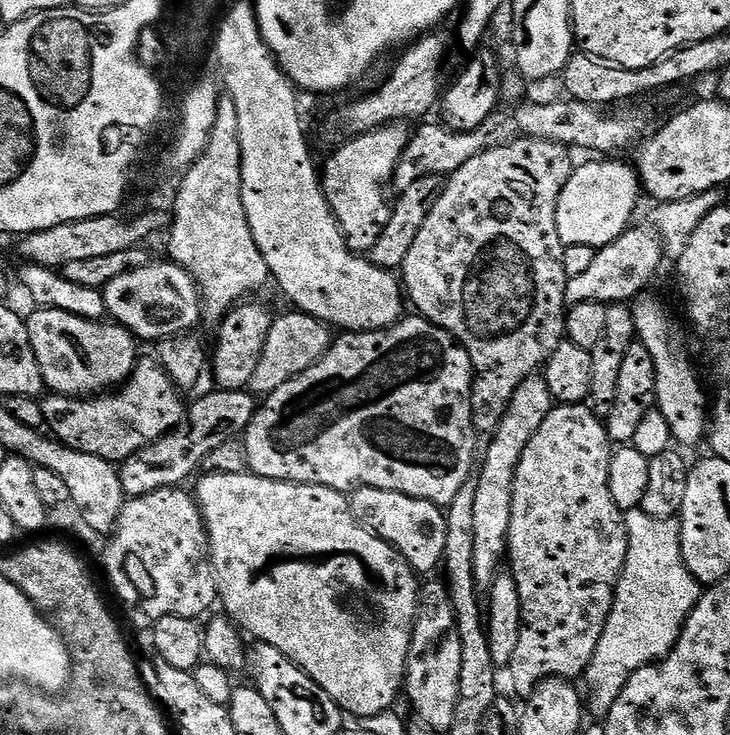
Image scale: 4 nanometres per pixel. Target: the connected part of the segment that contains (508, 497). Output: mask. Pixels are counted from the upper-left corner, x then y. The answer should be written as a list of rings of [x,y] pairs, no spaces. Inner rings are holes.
[[[543,375],[531,376],[514,392],[514,398],[510,398],[510,406],[502,422],[489,439],[493,440],[489,442],[485,452],[483,449],[478,475],[475,477],[478,482],[478,494],[474,497],[474,578],[481,590],[491,589],[501,571],[500,560],[502,564],[508,550],[516,471],[522,462],[526,446],[530,446],[530,438],[538,434],[542,422],[546,422],[546,414],[550,414],[553,407],[554,401]]]

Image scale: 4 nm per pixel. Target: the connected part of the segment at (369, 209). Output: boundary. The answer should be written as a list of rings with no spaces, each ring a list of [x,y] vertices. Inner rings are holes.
[[[407,123],[387,124],[361,136],[352,136],[325,164],[322,164],[324,197],[344,231],[350,250],[357,254],[371,253],[374,242],[390,222],[392,204],[384,193],[384,184],[393,183],[398,162],[404,159],[410,128]]]

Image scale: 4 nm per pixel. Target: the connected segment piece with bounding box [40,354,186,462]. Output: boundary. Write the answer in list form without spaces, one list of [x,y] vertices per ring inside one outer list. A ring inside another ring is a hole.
[[[141,355],[136,361],[136,369],[132,375],[115,390],[91,396],[58,396],[48,394],[40,400],[44,423],[47,431],[67,448],[78,450],[82,454],[101,456],[103,460],[119,462],[130,458],[130,454],[141,452],[151,444],[157,444],[167,432],[172,432],[184,420],[186,400],[183,400],[181,389],[166,374],[155,355]]]

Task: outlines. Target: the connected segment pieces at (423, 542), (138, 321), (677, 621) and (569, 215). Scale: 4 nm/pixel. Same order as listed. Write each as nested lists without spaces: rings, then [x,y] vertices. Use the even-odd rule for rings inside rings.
[[[366,486],[365,488],[354,488],[350,493],[350,503],[352,505],[352,513],[354,518],[359,520],[364,527],[369,528],[378,538],[385,540],[390,546],[394,546],[394,550],[398,550],[402,554],[402,558],[406,558],[406,562],[410,562],[410,566],[418,574],[424,572],[432,572],[435,568],[439,569],[444,563],[444,551],[446,550],[446,518],[444,517],[445,509],[434,502],[426,502],[422,498],[414,498],[410,494],[398,494],[398,490],[378,490],[378,486]]]
[[[149,262],[141,268],[133,268],[131,272],[114,278],[114,282],[102,291],[105,313],[141,341],[159,342],[168,336],[191,333],[195,329],[192,327],[202,320],[200,290],[195,278],[182,266],[171,262]]]
[[[631,508],[624,513],[624,521],[626,522],[626,530],[628,531],[628,549],[626,550],[626,562],[624,570],[620,574],[620,581],[616,587],[616,597],[614,598],[614,606],[610,610],[610,618],[606,622],[606,630],[602,634],[602,638],[598,642],[598,650],[594,650],[594,658],[588,663],[588,671],[586,673],[586,681],[588,680],[589,688],[586,688],[586,704],[590,709],[591,715],[596,718],[607,717],[610,706],[614,706],[614,702],[618,698],[618,694],[622,694],[622,690],[626,686],[626,682],[638,670],[642,670],[651,664],[659,664],[665,656],[670,654],[672,647],[678,642],[678,638],[684,629],[684,623],[689,614],[694,610],[696,603],[700,601],[700,593],[702,586],[690,574],[690,570],[686,566],[686,562],[682,558],[682,538],[680,537],[680,521],[673,518],[663,520],[662,518],[650,518],[650,514],[646,514],[641,508]]]
[[[596,158],[593,164],[584,164],[575,169],[570,178],[570,182],[566,182],[566,186],[562,186],[562,194],[558,198],[558,210],[556,211],[556,225],[558,226],[558,238],[562,238],[562,242],[565,246],[590,246],[597,250],[605,248],[608,244],[612,244],[620,237],[624,232],[629,231],[630,225],[633,223],[632,215],[636,212],[636,203],[639,202],[640,196],[642,197],[642,185],[640,177],[636,174],[636,169],[631,163],[619,164],[619,159],[616,158]]]

